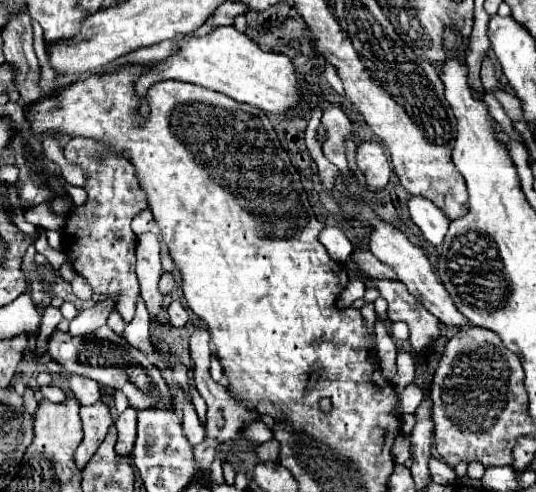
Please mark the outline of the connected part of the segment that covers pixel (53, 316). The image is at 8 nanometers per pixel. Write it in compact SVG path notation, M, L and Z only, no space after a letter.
M47 307L45 311L43 311L43 323L41 323L40 332L37 340L37 350L42 353L45 352L47 346L47 337L55 331L55 327L57 327L57 323L63 319L63 315L61 315L61 311L57 309L57 307Z

